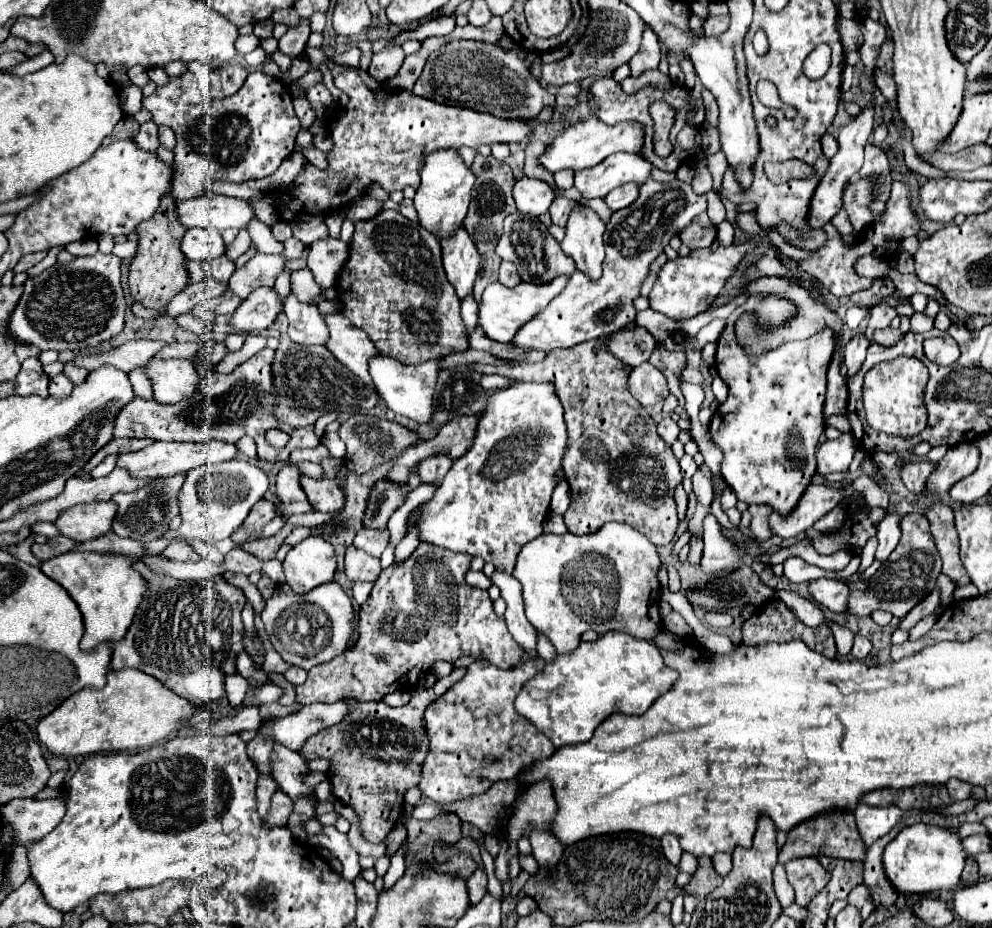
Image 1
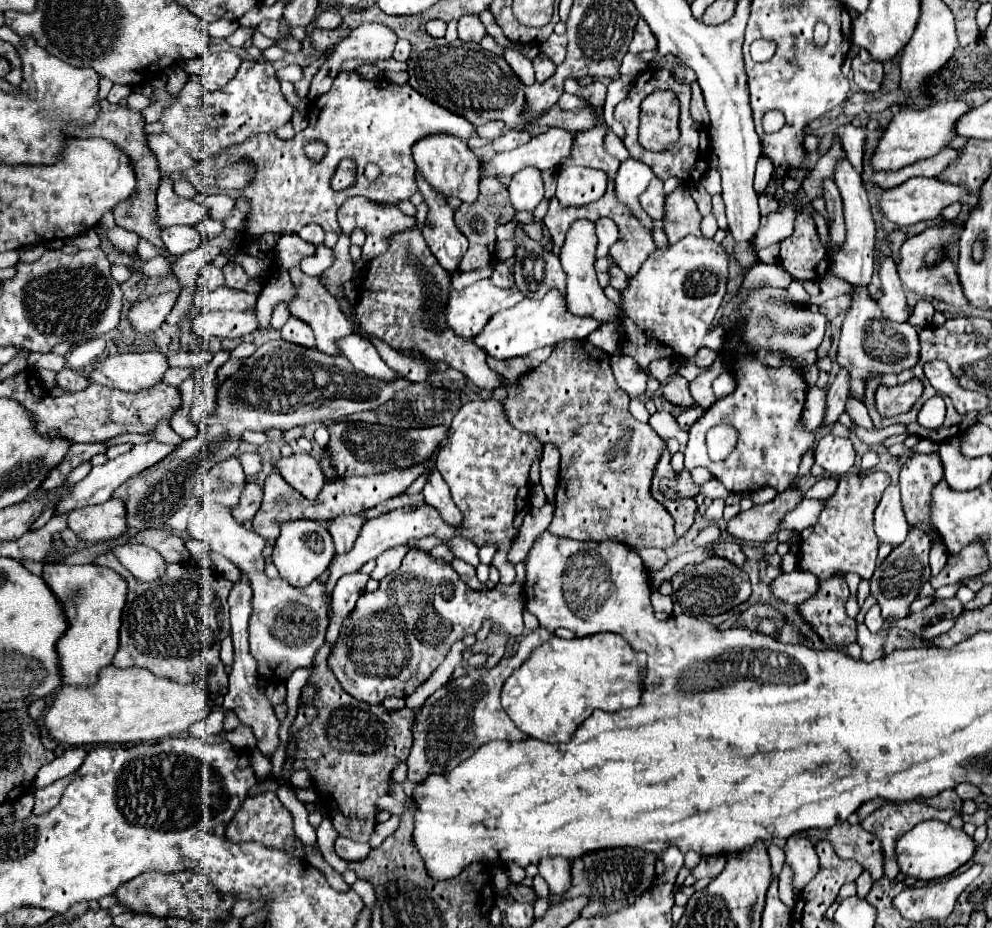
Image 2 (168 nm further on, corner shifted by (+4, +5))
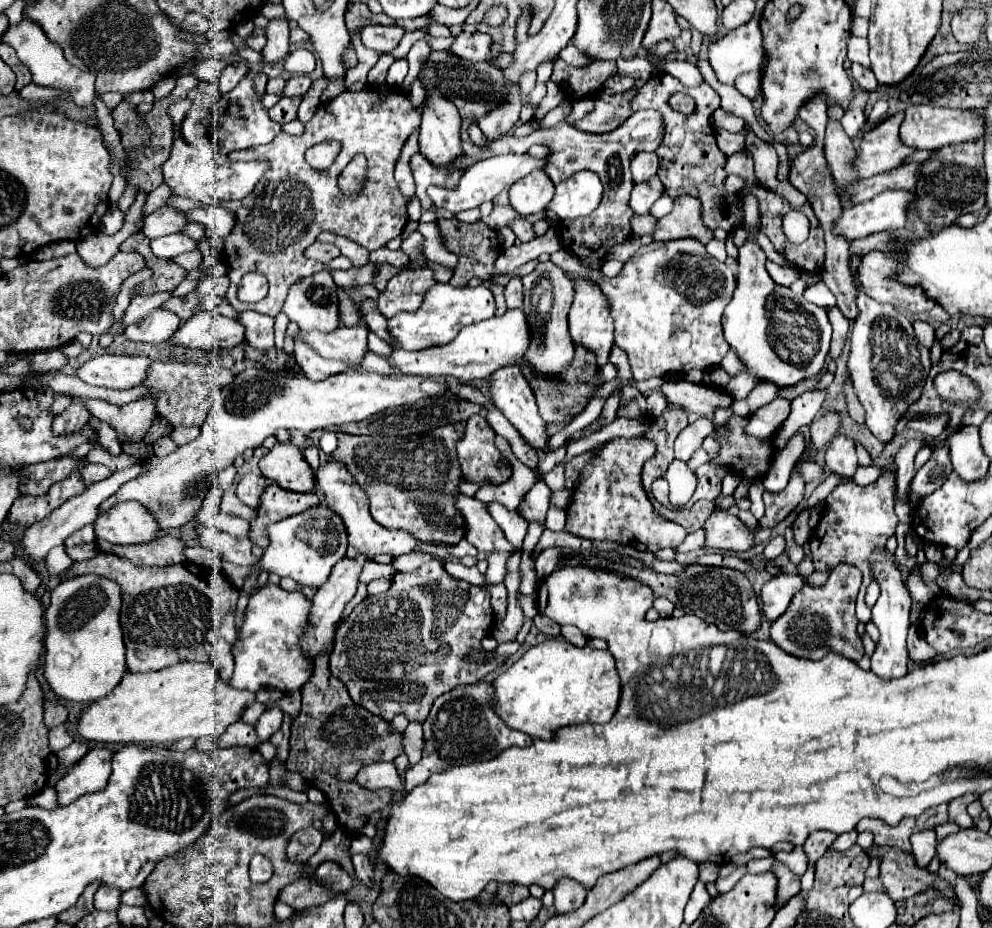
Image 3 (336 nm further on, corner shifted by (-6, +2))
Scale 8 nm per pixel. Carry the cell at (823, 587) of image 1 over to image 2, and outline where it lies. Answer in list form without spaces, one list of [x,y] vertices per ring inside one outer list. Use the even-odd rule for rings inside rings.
[[[806,571],[782,573],[772,583],[772,591],[778,599],[786,603],[796,603],[796,605],[804,603],[806,599],[812,599],[818,593],[818,587],[820,587],[820,579]]]

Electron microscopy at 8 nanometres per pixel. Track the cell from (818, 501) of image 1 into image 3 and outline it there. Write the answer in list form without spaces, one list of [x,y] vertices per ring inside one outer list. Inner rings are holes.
[[[714,510],[702,528],[706,532],[704,548],[742,552],[748,550],[754,540],[754,532],[726,510]]]

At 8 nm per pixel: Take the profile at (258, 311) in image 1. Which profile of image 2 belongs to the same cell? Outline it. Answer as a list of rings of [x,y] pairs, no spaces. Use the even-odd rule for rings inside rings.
[[[254,307],[254,311],[210,311],[206,315],[202,315],[200,319],[192,319],[192,331],[208,331],[210,335],[214,337],[228,337],[228,339],[234,339],[234,337],[242,337],[242,335],[248,335],[252,333],[254,329],[258,329],[258,309]]]

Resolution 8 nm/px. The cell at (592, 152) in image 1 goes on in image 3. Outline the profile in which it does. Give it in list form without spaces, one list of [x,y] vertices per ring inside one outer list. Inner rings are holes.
[[[504,154],[504,156],[492,156],[492,158],[486,158],[482,162],[476,162],[474,166],[470,166],[460,182],[456,184],[456,188],[448,190],[448,188],[440,188],[440,186],[430,186],[428,188],[428,196],[430,196],[430,202],[432,206],[442,206],[454,214],[462,212],[462,210],[470,210],[470,208],[478,208],[482,202],[490,202],[494,200],[502,190],[510,188],[512,182],[524,178],[526,174],[530,174],[532,170],[542,170],[546,164],[546,160],[538,160],[538,158],[532,158],[528,154]]]

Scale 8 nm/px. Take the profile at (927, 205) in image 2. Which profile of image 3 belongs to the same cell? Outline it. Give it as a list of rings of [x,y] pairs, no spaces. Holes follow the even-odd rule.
[[[886,190],[868,202],[844,208],[832,232],[846,240],[856,240],[884,230],[900,230],[906,224],[906,206],[914,200],[916,196],[912,192]]]

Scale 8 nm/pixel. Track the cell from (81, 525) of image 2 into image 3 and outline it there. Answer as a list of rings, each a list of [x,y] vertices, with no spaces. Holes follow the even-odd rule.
[[[120,502],[98,516],[94,530],[96,538],[112,544],[140,544],[156,540],[160,526],[156,526],[156,518],[138,502]]]

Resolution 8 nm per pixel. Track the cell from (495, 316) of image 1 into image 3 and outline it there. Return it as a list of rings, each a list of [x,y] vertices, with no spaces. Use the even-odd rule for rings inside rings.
[[[434,284],[428,294],[424,294],[424,302],[416,312],[400,312],[386,320],[386,330],[392,340],[390,346],[402,350],[424,350],[430,346],[446,344],[460,332],[462,326],[490,318],[494,308],[494,296],[486,286],[456,288],[452,284]]]

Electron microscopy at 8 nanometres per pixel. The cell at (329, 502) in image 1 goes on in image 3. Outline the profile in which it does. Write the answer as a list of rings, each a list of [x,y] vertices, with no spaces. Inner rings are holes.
[[[276,442],[276,446],[258,462],[258,466],[264,478],[286,490],[310,492],[316,484],[302,452],[290,442]]]

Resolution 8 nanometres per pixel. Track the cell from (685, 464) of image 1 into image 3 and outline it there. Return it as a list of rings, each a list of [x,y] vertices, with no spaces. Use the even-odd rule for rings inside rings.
[[[674,460],[668,466],[664,478],[666,478],[668,486],[670,486],[670,502],[674,506],[688,504],[688,500],[692,498],[692,494],[696,490],[696,484],[698,484],[694,470],[686,462]]]

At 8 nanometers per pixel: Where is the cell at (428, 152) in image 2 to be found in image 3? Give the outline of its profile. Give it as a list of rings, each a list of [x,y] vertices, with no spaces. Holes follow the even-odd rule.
[[[422,82],[422,86],[426,90],[426,100],[420,124],[420,154],[442,166],[462,154],[460,114],[452,102],[440,98],[438,90],[432,90],[426,82]]]

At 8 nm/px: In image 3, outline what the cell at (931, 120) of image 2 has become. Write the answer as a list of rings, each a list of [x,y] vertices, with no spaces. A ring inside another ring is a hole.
[[[902,112],[888,116],[876,128],[868,130],[862,136],[856,158],[856,170],[860,178],[870,178],[874,174],[898,168],[900,162],[914,152],[914,148],[902,146],[900,142],[898,128],[902,124],[902,118],[904,118]]]

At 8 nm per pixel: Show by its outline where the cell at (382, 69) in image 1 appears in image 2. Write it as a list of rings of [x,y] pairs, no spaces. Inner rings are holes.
[[[362,23],[354,29],[346,39],[342,39],[326,57],[318,73],[312,77],[310,83],[310,99],[326,93],[346,59],[358,61],[388,61],[392,59],[396,45],[396,35],[392,29],[380,23]]]

